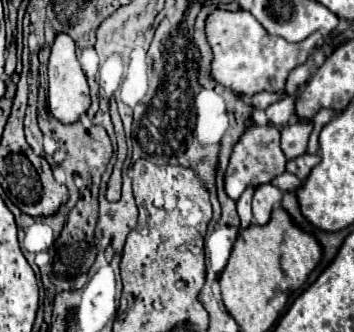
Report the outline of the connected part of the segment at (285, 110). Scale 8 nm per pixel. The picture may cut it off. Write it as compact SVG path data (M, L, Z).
M290 95L290 97L286 97L286 99L278 101L278 103L272 103L272 105L266 109L268 119L270 119L274 125L278 125L278 127L286 125L288 119L290 119L290 115L294 115L294 101L296 101L296 95Z

